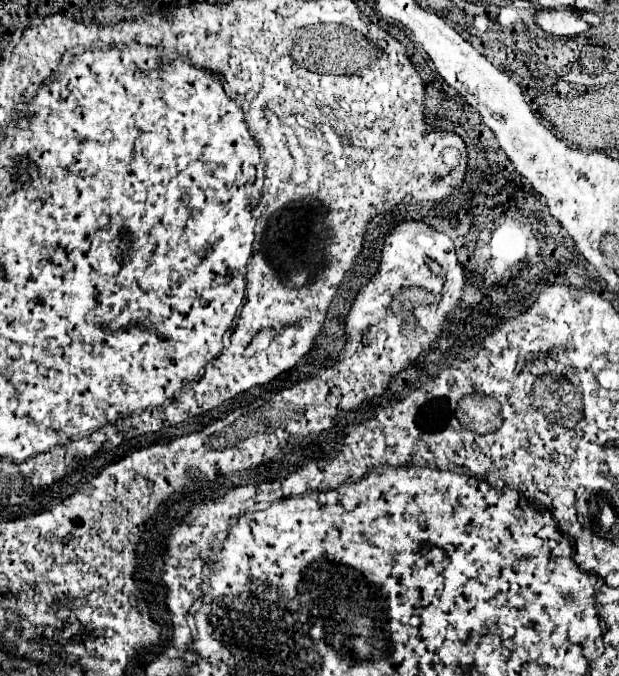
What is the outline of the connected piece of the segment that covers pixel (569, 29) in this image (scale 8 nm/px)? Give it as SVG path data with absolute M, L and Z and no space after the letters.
M554 8L540 12L536 16L536 22L544 32L556 36L576 36L588 30L586 20L582 16L576 16L576 12L570 8Z

